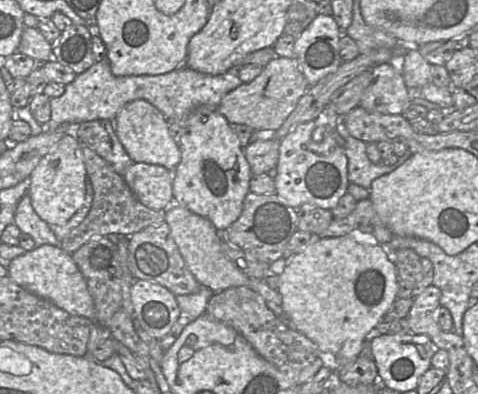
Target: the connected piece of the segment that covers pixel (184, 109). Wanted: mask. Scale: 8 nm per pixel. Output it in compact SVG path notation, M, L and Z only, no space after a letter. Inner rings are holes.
M105 56L101 61L95 62L85 72L78 74L74 81L65 86L65 92L60 97L50 98L51 117L48 122L41 124L42 131L51 132L61 124L80 124L85 121L98 119L114 121L118 112L127 103L138 99L146 100L156 107L168 122L183 122L193 110L200 106L209 106L217 109L223 96L243 83L237 73L230 72L232 68L219 75L197 72L184 66L159 75L117 77L112 74L109 59Z

